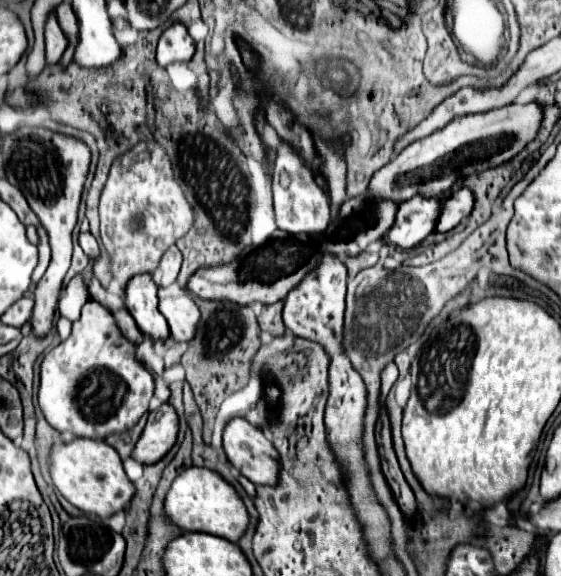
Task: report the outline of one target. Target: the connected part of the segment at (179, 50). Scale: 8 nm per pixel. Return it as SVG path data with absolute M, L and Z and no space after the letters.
M174 22L160 36L156 60L160 66L168 66L176 60L188 62L194 56L194 50L196 50L196 44L188 34L186 26L182 22Z

